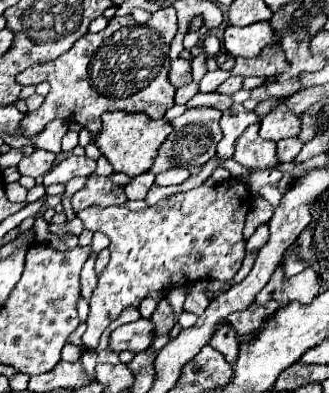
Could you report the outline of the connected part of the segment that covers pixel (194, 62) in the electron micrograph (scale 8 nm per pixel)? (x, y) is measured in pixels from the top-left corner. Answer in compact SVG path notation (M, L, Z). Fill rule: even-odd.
M201 53L199 56L194 57L190 61L192 67L192 77L193 80L195 80L195 82L197 83L201 81L201 79L208 71L205 65L206 59L207 59L207 55L205 53Z

